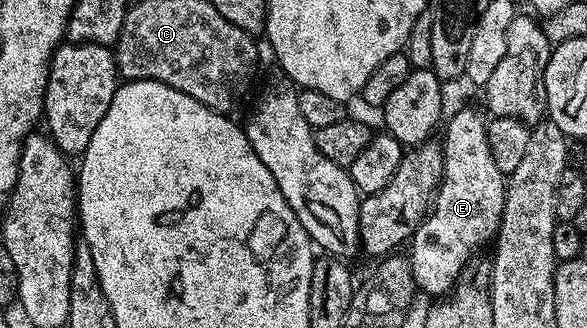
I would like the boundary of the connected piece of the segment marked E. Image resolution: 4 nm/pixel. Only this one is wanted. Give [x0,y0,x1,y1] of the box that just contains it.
[407,109,507,294]

